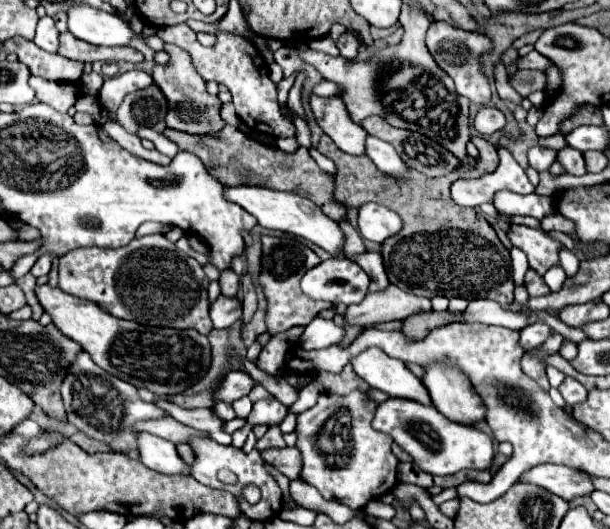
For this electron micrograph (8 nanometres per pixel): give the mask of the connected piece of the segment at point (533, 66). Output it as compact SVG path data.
M532 50L528 56L520 56L518 60L516 60L516 68L520 68L520 70L546 70L548 66L550 66L552 62L546 58L546 56L540 56L540 52L536 52L536 50Z

